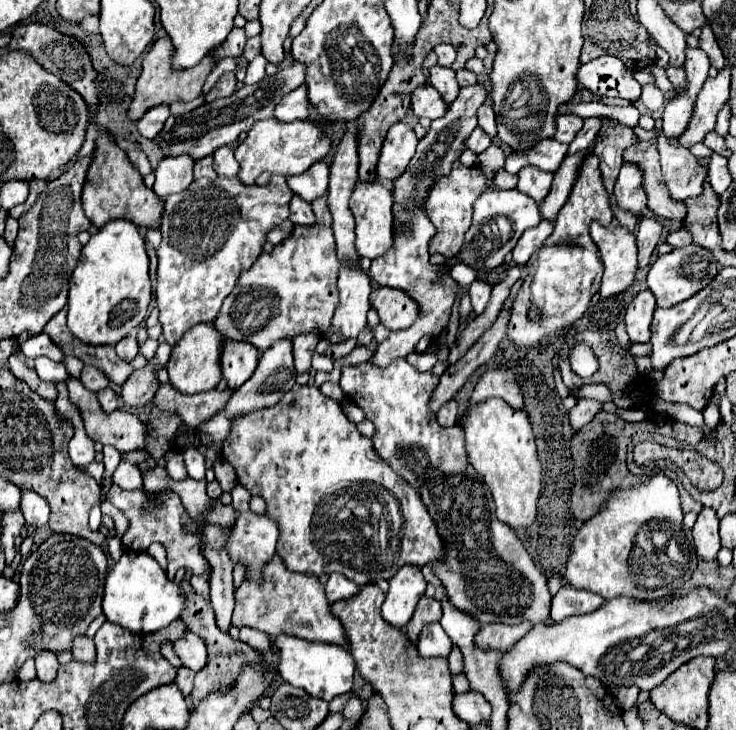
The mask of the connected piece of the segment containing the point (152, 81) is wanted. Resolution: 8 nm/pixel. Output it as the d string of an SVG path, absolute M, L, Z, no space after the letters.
M164 36L164 38L158 38L154 42L154 46L144 54L144 60L142 60L142 72L140 72L140 78L136 82L136 90L134 90L134 100L128 108L128 118L132 122L138 122L150 108L158 106L158 104L172 104L172 102L190 102L194 100L196 96L202 94L202 86L204 86L204 80L206 76L210 74L210 70L214 68L214 60L212 56L206 56L198 66L194 68L188 68L188 70L182 70L182 72L174 72L170 68L170 58L172 58L172 44L170 44L170 38Z

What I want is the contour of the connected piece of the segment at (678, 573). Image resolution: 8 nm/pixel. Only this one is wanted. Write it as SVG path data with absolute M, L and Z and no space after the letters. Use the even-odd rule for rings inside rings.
M654 474L630 490L618 488L610 492L602 508L592 518L584 520L584 526L576 532L566 562L568 584L596 592L606 600L634 596L650 602L676 594L684 586L684 580L688 580L686 572L694 572L696 568L692 532L682 524L683 516L678 488L664 474ZM646 520L670 520L674 524L660 522L660 526L648 526L644 524Z

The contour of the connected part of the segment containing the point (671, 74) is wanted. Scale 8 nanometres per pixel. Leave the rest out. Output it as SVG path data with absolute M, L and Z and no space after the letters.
M668 66L666 74L668 74L668 78L670 78L670 82L672 82L674 90L676 90L676 94L682 94L686 90L686 74L682 72L682 68Z

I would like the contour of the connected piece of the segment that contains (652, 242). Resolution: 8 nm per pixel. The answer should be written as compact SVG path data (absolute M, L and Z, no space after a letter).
M642 218L638 230L636 230L636 242L638 242L638 264L640 268L646 268L650 262L650 256L660 240L662 224L654 218Z

